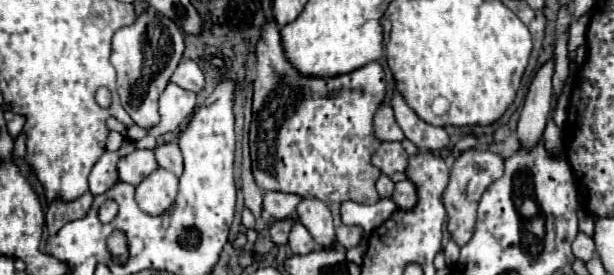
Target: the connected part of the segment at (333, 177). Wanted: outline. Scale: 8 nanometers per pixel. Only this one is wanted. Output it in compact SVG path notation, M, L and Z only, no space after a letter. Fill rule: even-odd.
M266 23L262 27L262 39L256 47L258 63L256 63L256 79L254 79L254 99L252 99L252 125L250 125L250 159L252 159L252 175L256 177L256 185L264 191L282 191L294 193L298 197L316 197L324 201L334 215L336 241L344 249L352 249L358 245L362 237L360 227L348 227L340 221L340 203L342 201L358 201L358 203L376 203L378 191L376 181L382 171L372 165L372 157L382 141L374 133L374 115L378 107L386 99L386 79L380 63L368 63L352 73L338 75L334 79L318 79L318 77L302 77L284 57L280 45L280 33L274 23Z

